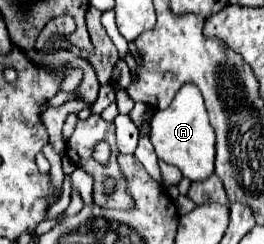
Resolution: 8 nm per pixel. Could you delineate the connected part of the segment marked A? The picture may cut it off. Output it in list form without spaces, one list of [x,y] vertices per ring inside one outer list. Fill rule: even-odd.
[[[183,84],[165,110],[157,110],[151,122],[151,144],[161,160],[177,166],[189,180],[205,180],[213,174],[215,132],[209,124],[201,92],[195,84]]]

